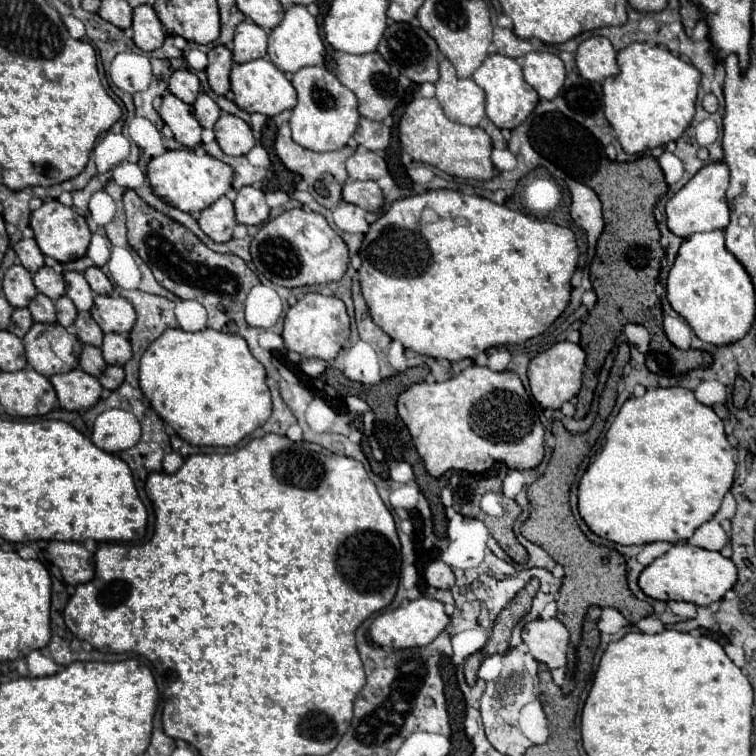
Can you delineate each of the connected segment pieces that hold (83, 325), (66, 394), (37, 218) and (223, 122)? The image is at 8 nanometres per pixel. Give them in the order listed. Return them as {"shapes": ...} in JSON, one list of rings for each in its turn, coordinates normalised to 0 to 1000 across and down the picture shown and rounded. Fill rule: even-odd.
{"shapes":[[[[116,414],[103,417],[103,422],[98,425],[98,435],[101,435],[101,443],[108,454],[116,454],[116,456],[124,456],[124,459],[135,456],[138,440]]],[[[95,488],[90,493],[71,496],[66,507],[74,515],[77,533],[87,544],[119,541],[127,536],[135,520],[135,509],[127,499],[111,493],[108,488]]],[[[74,263],[58,266],[56,274],[42,279],[40,300],[45,306],[45,316],[48,316],[50,327],[53,327],[53,332],[58,337],[74,343],[74,345],[87,348],[93,343],[106,343],[106,340],[114,337],[122,308],[119,308],[116,298],[114,298],[114,290],[106,282],[101,282],[95,274],[87,274]]],[[[294,149],[294,155],[283,165],[283,176],[291,197],[299,205],[325,205],[339,192],[328,163],[304,149]]]]}

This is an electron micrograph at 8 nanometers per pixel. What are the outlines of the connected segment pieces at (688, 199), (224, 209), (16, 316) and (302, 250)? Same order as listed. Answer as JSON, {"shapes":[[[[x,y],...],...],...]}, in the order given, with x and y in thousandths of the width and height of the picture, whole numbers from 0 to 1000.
{"shapes":[[[[939,216],[929,221],[884,269],[881,269],[881,298],[884,303],[910,316],[926,306],[947,306],[960,303],[966,290],[966,276],[960,269],[960,250],[963,250],[963,218],[958,216]]],[[[291,261],[286,269],[272,274],[262,290],[265,303],[286,321],[296,321],[307,316],[307,306],[312,300],[310,274],[302,261]]],[[[19,409],[16,414],[16,427],[11,433],[13,440],[19,440],[21,446],[32,446],[37,440],[37,435],[42,433],[42,417],[37,409]]],[[[399,274],[376,279],[365,290],[347,298],[347,303],[333,316],[331,335],[339,358],[373,380],[450,372],[460,351],[460,327],[452,313],[431,295],[423,282]]]]}

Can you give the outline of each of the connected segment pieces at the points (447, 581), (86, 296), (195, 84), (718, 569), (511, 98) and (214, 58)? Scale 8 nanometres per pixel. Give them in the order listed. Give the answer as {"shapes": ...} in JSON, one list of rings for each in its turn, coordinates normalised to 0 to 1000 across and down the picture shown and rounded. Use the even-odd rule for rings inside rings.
{"shapes":[[[[585,742],[567,745],[562,753],[561,763],[569,776],[577,776],[577,779],[598,779],[601,776],[601,758]]],[[[93,358],[93,361],[85,361],[85,369],[87,369],[87,390],[98,398],[101,409],[119,411],[119,406],[124,403],[124,385],[119,382],[111,364]]],[[[235,91],[222,107],[222,120],[249,139],[254,139],[259,134],[262,118],[265,118],[262,102],[249,91]]],[[[894,718],[884,731],[865,739],[844,766],[847,779],[873,795],[910,795],[918,800],[939,800],[952,795],[963,779],[974,771],[974,747],[947,729],[915,724],[910,718]]],[[[646,73],[640,83],[627,94],[624,104],[643,123],[643,152],[659,171],[683,171],[704,149],[712,136],[712,123],[693,107],[690,89],[667,73]]],[[[286,60],[275,67],[275,89],[272,89],[272,99],[275,99],[275,110],[278,118],[286,126],[299,126],[304,120],[304,99],[307,91],[307,70],[302,62],[296,60]]]]}

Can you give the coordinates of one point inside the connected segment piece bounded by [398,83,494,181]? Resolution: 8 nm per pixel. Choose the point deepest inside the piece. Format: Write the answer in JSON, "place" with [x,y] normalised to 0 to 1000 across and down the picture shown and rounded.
{"place":[563,177]}

